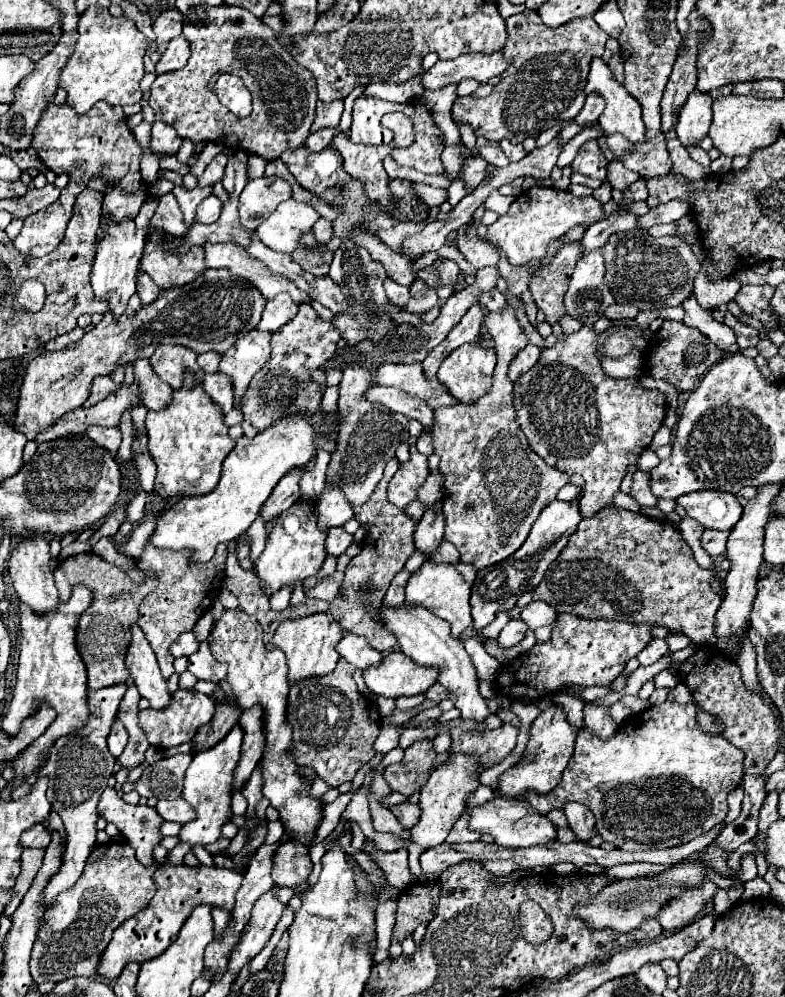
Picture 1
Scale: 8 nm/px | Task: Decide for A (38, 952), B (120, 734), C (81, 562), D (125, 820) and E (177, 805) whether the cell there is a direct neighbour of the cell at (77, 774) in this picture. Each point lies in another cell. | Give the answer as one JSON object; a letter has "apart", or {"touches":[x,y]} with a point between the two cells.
{"A":{"touches":[71,887]},"B":{"touches":[106,740]},"C":{"touches":[106,686]},"D":{"touches":[98,801]},"E":"apart"}

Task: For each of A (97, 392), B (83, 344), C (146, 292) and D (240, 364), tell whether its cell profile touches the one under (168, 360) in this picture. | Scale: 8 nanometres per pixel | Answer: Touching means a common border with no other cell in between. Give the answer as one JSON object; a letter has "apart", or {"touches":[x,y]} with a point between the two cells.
{"A":"apart","B":{"touches":[174,344]},"C":"apart","D":"apart"}

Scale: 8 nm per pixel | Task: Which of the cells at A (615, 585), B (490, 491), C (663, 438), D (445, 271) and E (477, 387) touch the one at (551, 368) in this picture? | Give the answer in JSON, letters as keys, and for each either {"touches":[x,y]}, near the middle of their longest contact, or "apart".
{"A":{"touches":[597,512]},"B":{"touches":[527,437]},"C":{"touches":[653,435]},"D":"apart","E":"apart"}

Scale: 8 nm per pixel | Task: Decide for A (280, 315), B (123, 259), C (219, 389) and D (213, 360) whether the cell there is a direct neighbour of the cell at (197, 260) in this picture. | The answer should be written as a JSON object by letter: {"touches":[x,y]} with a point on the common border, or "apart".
{"A":"apart","B":{"touches":[142,253]},"C":"apart","D":"apart"}

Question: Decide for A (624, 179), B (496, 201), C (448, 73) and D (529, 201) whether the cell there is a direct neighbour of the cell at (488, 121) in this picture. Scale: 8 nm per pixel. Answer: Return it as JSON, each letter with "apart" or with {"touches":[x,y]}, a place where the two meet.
{"A":"apart","B":"apart","C":{"touches":[507,60]},"D":"apart"}

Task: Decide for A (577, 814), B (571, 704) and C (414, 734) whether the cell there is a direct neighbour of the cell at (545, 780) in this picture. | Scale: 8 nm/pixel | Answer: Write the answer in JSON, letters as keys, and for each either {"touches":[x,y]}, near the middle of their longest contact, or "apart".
{"A":"apart","B":{"touches":[566,716]},"C":"apart"}

